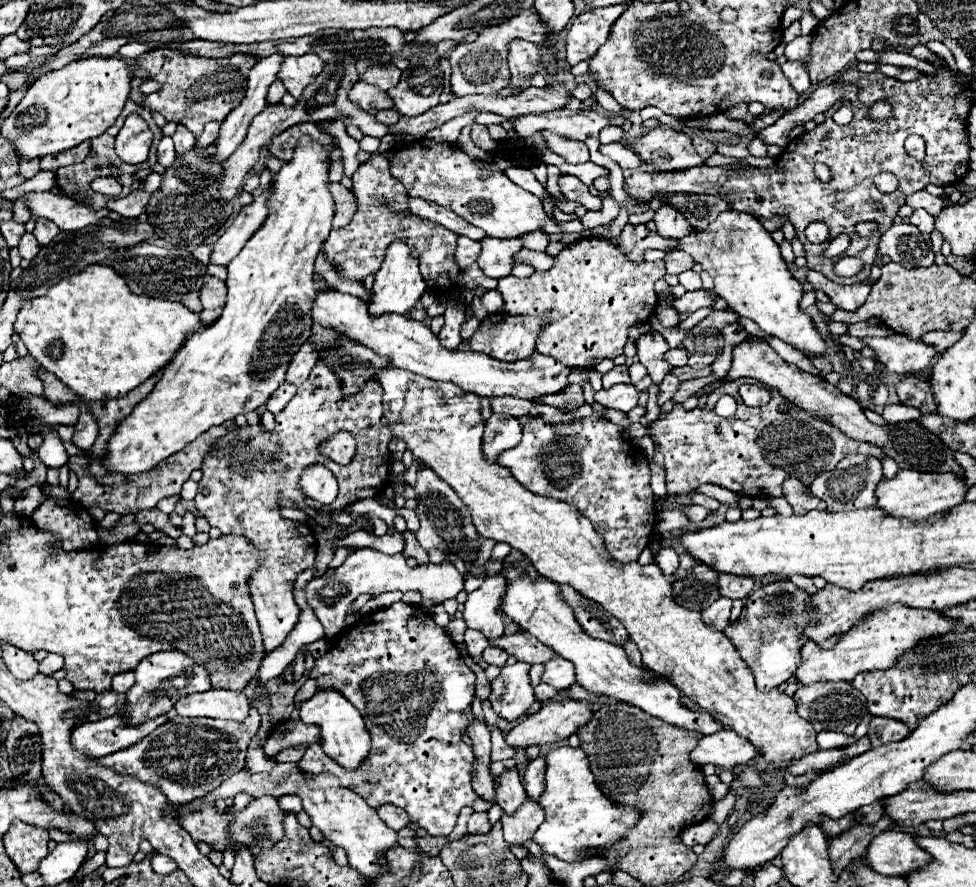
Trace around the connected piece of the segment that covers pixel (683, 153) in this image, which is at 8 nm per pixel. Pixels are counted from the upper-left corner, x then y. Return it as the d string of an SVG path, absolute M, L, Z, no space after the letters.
M668 126L654 128L652 134L633 140L627 147L640 154L648 168L676 170L702 164L702 158L692 150L690 138Z

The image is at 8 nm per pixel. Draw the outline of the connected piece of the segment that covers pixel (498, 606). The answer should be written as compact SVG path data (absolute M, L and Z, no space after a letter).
M486 576L484 584L468 594L464 620L472 630L480 630L488 640L504 634L502 622L502 576Z

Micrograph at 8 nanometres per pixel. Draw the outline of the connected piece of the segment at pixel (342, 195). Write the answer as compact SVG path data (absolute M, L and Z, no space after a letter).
M334 182L330 184L330 192L336 200L336 216L334 216L334 228L338 226L346 226L354 212L356 212L356 200L354 200L354 194L352 190L344 188L340 182Z

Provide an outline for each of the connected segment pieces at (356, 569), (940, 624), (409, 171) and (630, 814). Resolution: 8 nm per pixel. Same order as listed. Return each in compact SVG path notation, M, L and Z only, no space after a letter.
M358 548L348 554L346 562L340 568L328 570L320 578L312 578L306 586L306 598L324 626L324 638L334 638L344 628L348 606L360 594L378 596L382 592L392 592L392 590L418 592L422 596L422 606L432 608L436 604L442 604L448 598L456 598L458 592L464 590L464 576L450 562L440 562L440 564L426 562L426 564L410 566L402 554L388 556L374 548Z
M894 604L890 610L886 612L874 612L874 616L870 616L870 620L864 620L858 624L858 628L854 628L854 632L842 636L842 640L830 648L830 650L822 650L818 648L818 644L806 640L800 646L800 654L802 654L802 662L798 666L798 670L794 672L796 682L810 686L816 682L852 682L856 674L866 672L866 670L884 670L896 664L898 656L902 656L902 652L914 648L914 644L918 644L924 638L934 638L934 636L944 636L946 632L950 632L950 628L954 628L956 620L950 620L946 616L942 616L940 612L934 610L916 610L916 608L906 608L900 604Z
M416 140L410 146L394 148L388 154L388 162L390 162L390 174L404 184L404 188L408 190L410 196L434 202L438 206L444 206L444 208L456 212L470 224L482 228L492 238L520 238L522 234L528 234L534 230L542 230L546 234L577 232L584 238L595 237L594 229L585 229L579 220L558 222L550 219L550 216L544 212L540 198L536 198L530 192L516 186L504 172L492 172L492 170L484 170L484 168L476 166L476 162L468 154L464 154L458 146L448 146L448 142Z
M560 746L546 754L546 792L542 794L540 806L546 812L546 820L534 834L534 842L544 852L566 862L582 860L588 848L606 848L614 844L640 820L638 810L616 806L600 792L588 768L586 754L570 746Z

